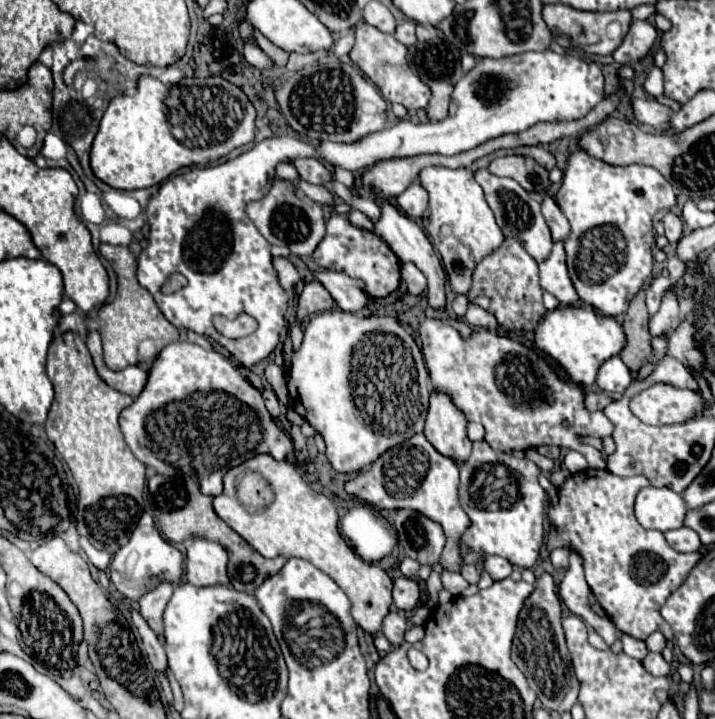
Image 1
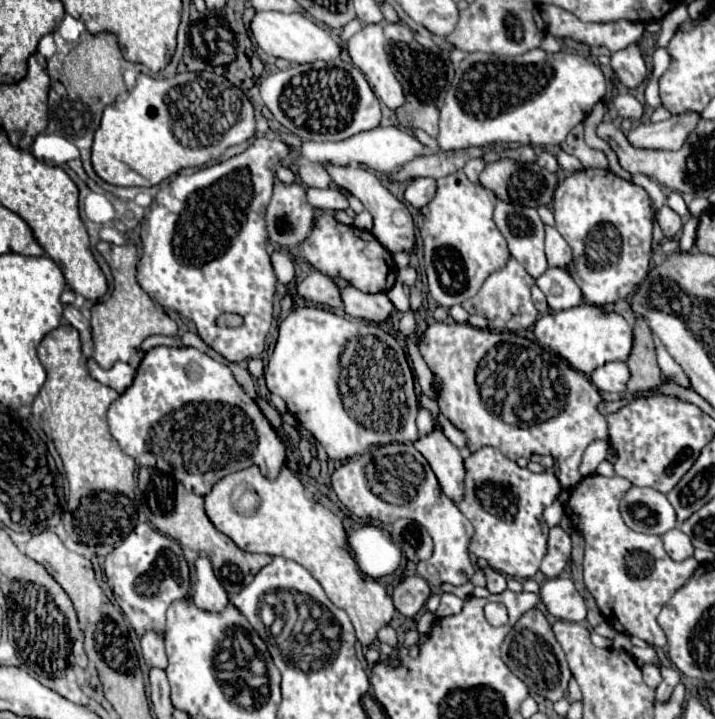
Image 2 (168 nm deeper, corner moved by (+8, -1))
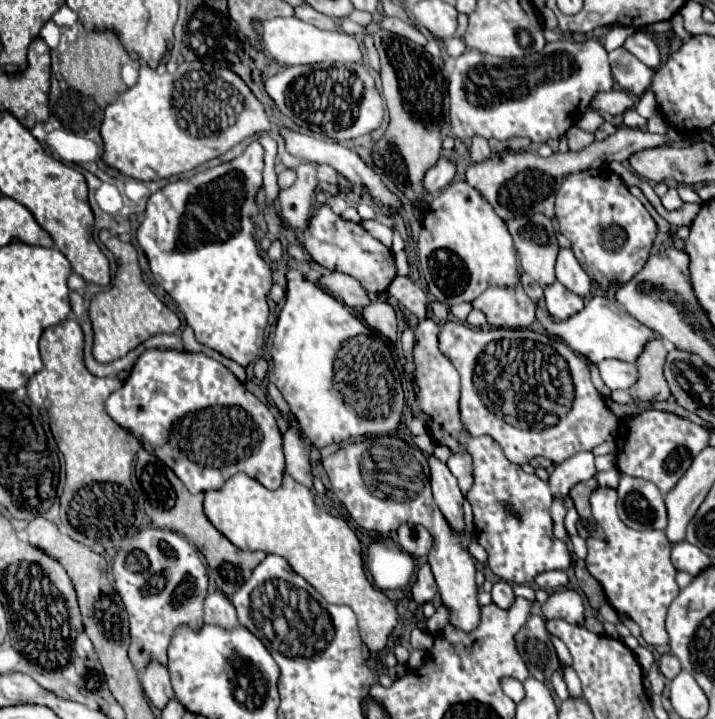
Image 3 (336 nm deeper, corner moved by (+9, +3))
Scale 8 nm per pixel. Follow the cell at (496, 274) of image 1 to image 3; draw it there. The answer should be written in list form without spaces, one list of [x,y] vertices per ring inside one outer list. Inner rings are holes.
[[[520,280],[512,288],[486,288],[476,300],[472,300],[472,306],[482,310],[488,324],[494,328],[528,328],[536,320],[536,302],[526,296]]]

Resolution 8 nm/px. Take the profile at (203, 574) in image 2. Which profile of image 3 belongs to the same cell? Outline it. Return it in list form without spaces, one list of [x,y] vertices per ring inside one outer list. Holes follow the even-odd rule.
[[[210,592],[204,598],[204,622],[218,624],[222,628],[236,628],[238,618],[232,602],[222,592]]]

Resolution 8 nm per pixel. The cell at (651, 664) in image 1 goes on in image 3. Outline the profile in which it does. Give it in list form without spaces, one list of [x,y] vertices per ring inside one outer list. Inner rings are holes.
[[[652,668],[652,670],[648,672],[648,680],[650,680],[650,684],[652,684],[652,690],[654,690],[656,694],[662,694],[664,684],[666,684],[666,678],[664,678],[656,668]]]

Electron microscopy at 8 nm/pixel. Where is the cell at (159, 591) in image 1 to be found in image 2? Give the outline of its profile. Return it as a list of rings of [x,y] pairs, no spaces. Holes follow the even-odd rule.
[[[147,632],[141,638],[141,648],[143,648],[143,658],[149,668],[167,668],[167,656],[165,656],[165,644],[161,636],[153,636],[153,632]]]

